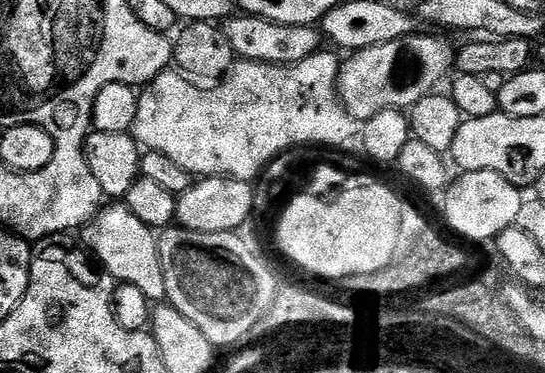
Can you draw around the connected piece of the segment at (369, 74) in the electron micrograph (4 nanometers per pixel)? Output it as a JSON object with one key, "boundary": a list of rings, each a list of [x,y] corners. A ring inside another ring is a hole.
{"boundary":[[[416,33],[406,35],[403,39],[389,41],[389,45],[373,45],[369,49],[361,49],[348,54],[339,64],[339,102],[343,104],[353,118],[366,121],[372,119],[377,113],[385,109],[403,111],[417,105],[421,97],[432,94],[435,87],[443,78],[446,80],[452,74],[457,54],[456,48],[450,47],[443,39],[438,39],[438,34],[427,33],[422,35]]]}

